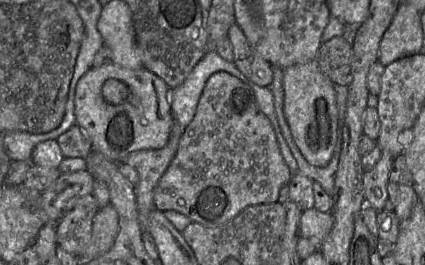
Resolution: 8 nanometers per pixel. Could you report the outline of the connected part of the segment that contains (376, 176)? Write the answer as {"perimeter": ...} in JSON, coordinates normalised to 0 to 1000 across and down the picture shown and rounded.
{"perimeter":[[[896,570],[896,592],[878,638],[854,657],[854,728],[859,774],[885,796],[904,789],[913,751],[911,691],[925,592],[913,574]]]}

